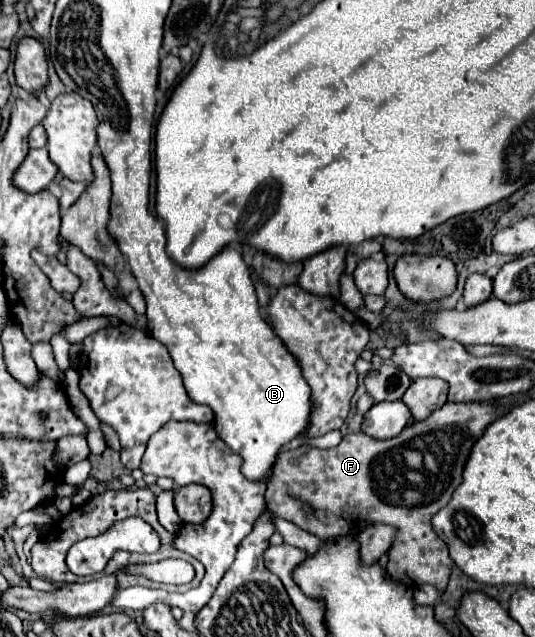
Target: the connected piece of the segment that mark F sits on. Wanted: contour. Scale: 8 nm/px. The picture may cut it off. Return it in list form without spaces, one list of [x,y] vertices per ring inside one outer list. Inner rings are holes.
[[[445,404],[391,440],[375,440],[359,432],[343,436],[333,448],[301,446],[283,452],[267,482],[267,508],[321,540],[338,537],[345,518],[351,524],[381,522],[393,526],[397,534],[387,552],[391,578],[401,582],[403,576],[413,586],[433,584],[441,600],[453,560],[449,558],[447,544],[435,536],[431,516],[449,502],[461,482],[461,470],[475,440],[503,412],[493,404]],[[409,450],[419,450],[415,452],[421,454],[419,468],[409,466]],[[303,504],[309,504],[311,510],[303,510]]]

